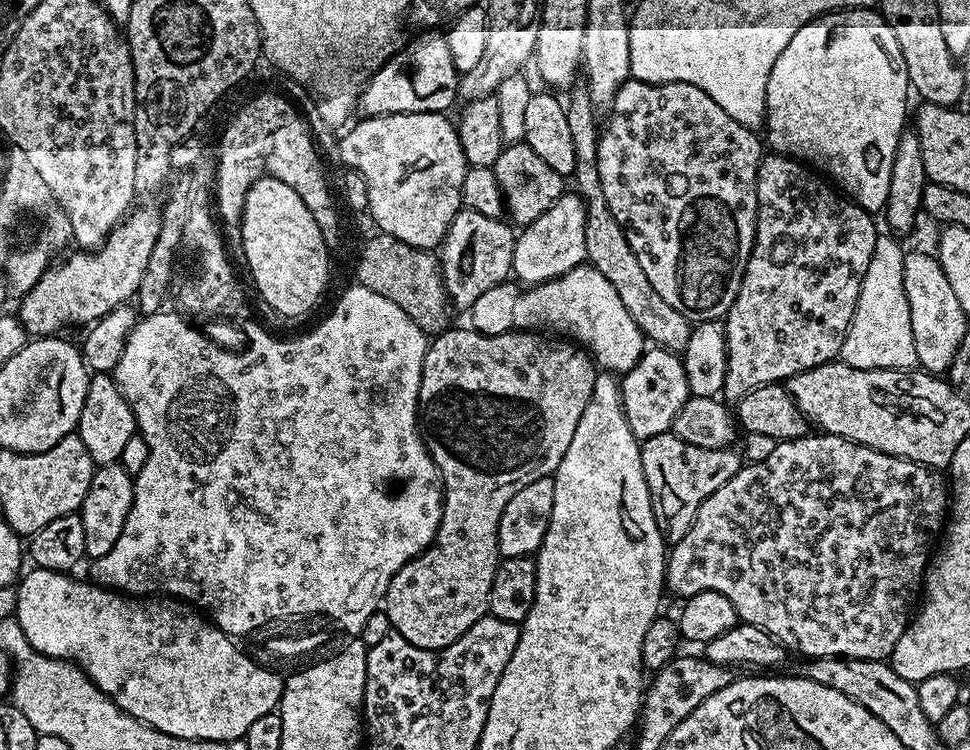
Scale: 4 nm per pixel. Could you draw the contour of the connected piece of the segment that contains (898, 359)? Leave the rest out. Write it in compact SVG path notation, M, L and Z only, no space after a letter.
M887 234L877 235L876 245L874 246L874 254L870 258L870 266L866 266L866 274L862 278L862 290L858 294L858 306L854 310L854 318L850 322L850 330L844 339L844 345L839 354L839 359L843 363L849 364L852 368L906 368L909 370L917 367L916 355L914 354L914 334L910 330L910 302L906 302L906 290L902 282L902 266L904 265L904 258L906 255L905 249L900 249L900 244L895 235Z

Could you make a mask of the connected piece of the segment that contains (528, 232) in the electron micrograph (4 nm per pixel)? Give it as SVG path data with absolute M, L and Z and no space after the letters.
M563 194L540 218L517 235L512 276L528 286L541 284L585 263L586 254L586 210L583 199L577 194Z

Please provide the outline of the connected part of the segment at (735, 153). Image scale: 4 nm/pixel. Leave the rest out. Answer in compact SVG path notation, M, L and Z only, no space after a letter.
M629 78L616 94L611 108L607 109L608 121L603 121L599 129L597 142L598 175L602 182L602 191L606 196L606 204L611 214L617 219L618 225L625 232L626 241L634 250L643 273L650 278L654 289L675 310L693 321L720 320L728 313L738 290L742 286L742 274L746 270L746 262L752 253L752 243L756 233L756 179L762 159L760 140L755 131L730 118L706 90L698 90L698 86L690 86L686 82L670 82L669 84L647 84L641 80Z

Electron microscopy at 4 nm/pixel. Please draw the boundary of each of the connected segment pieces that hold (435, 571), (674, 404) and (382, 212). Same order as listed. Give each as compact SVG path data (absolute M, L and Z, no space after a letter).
M471 326L465 328L449 327L448 331L441 332L428 345L428 353L422 366L422 382L420 383L420 407L418 409L418 424L422 429L424 445L440 471L440 482L444 485L444 509L436 536L432 545L422 554L418 554L390 582L382 601L382 612L388 615L391 631L397 632L406 642L431 652L450 646L474 622L478 622L488 612L490 586L494 582L496 567L502 559L498 546L498 522L502 518L502 510L506 510L506 502L522 490L522 486L530 486L530 482L538 482L538 478L546 478L555 473L558 462L562 462L562 454L566 454L566 446L570 446L570 438L574 438L574 430L578 430L578 418L582 418L582 410L586 410L586 402L590 402L590 394L594 390L594 382L598 375L597 365L591 355L581 345L567 338L553 338L548 334L541 334L535 330L513 330L503 332L497 336L487 336L476 331Z
M652 346L640 357L640 361L620 380L620 397L626 414L626 422L637 440L643 442L663 432L672 431L672 423L689 398L684 361L675 352Z
M407 112L406 114L386 114L385 116L365 116L357 119L357 124L353 123L347 129L348 133L340 140L340 160L345 169L355 169L360 172L362 178L365 179L366 186L369 190L369 204L367 215L372 215L372 220L377 224L379 231L385 236L393 236L402 242L406 242L415 248L423 248L425 250L439 249L444 242L444 235L448 232L450 222L454 222L454 218L462 210L462 201L460 198L460 187L466 178L469 170L469 164L464 157L462 150L462 142L460 141L460 133L457 125L448 121L449 117L443 112Z

